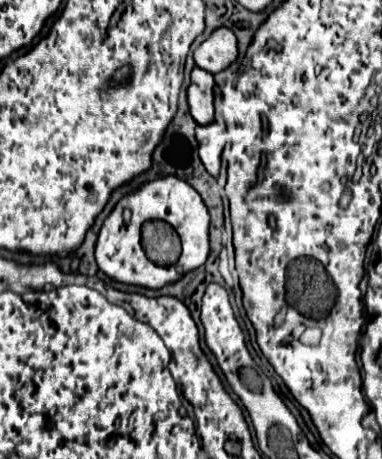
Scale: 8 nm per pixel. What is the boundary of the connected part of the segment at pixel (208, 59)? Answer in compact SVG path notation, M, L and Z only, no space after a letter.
M217 28L197 50L195 62L199 68L217 74L237 60L237 38L227 28Z

